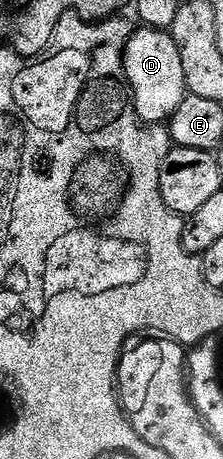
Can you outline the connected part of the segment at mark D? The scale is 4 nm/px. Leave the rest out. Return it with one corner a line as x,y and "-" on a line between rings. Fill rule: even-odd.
153,28
135,29
134,35
126,41
122,69
133,91
135,112
146,124
165,123
186,99
188,91
184,64
180,60
180,48
176,48
173,33

